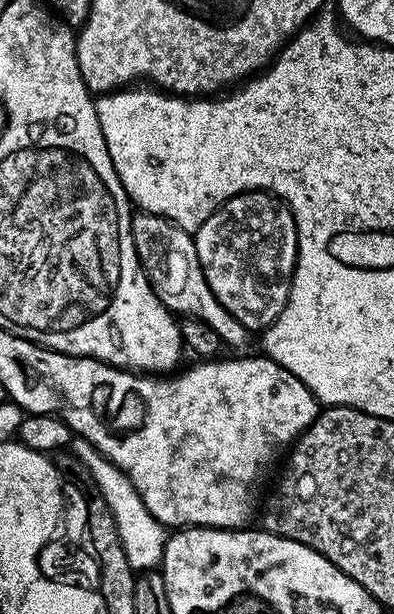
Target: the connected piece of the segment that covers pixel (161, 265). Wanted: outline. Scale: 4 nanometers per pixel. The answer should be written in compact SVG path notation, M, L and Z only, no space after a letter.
M140 210L132 217L132 237L140 265L144 267L152 288L169 312L180 318L202 321L218 334L224 346L236 348L232 350L247 349L244 347L248 344L249 329L244 328L238 318L230 315L218 298L214 298L200 265L193 233L182 230L165 216Z

